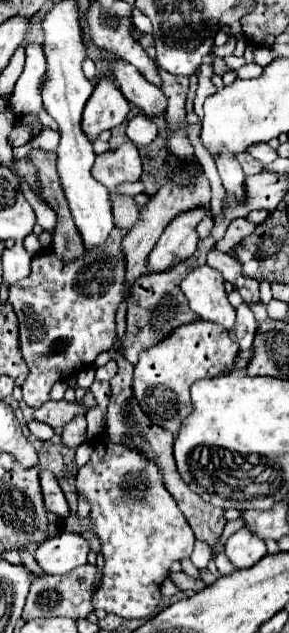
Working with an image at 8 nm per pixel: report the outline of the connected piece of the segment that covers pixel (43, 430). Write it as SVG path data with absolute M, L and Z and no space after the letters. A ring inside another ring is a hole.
M37 420L29 422L29 432L39 440L51 440L53 434L55 434L53 428L49 428L49 424L43 424L43 422L37 422Z

